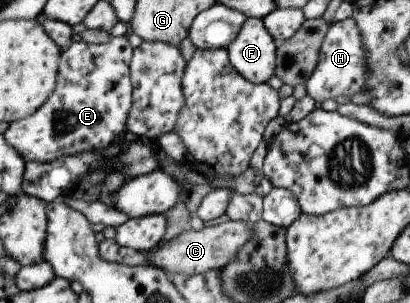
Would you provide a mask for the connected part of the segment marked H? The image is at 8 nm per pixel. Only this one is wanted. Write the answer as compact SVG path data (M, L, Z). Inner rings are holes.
M350 16L332 23L321 42L316 66L304 84L306 94L317 105L327 98L336 101L348 100L352 94L365 90L366 79L365 52L361 45L360 31L353 18Z

